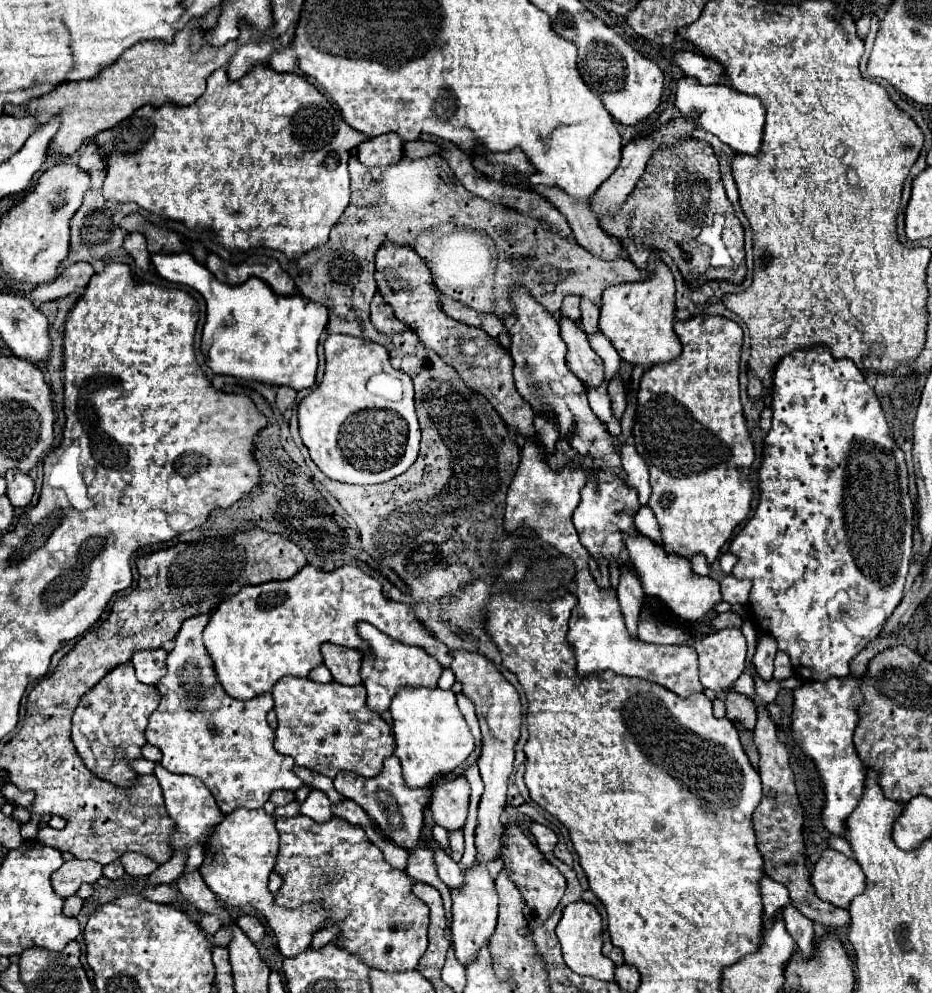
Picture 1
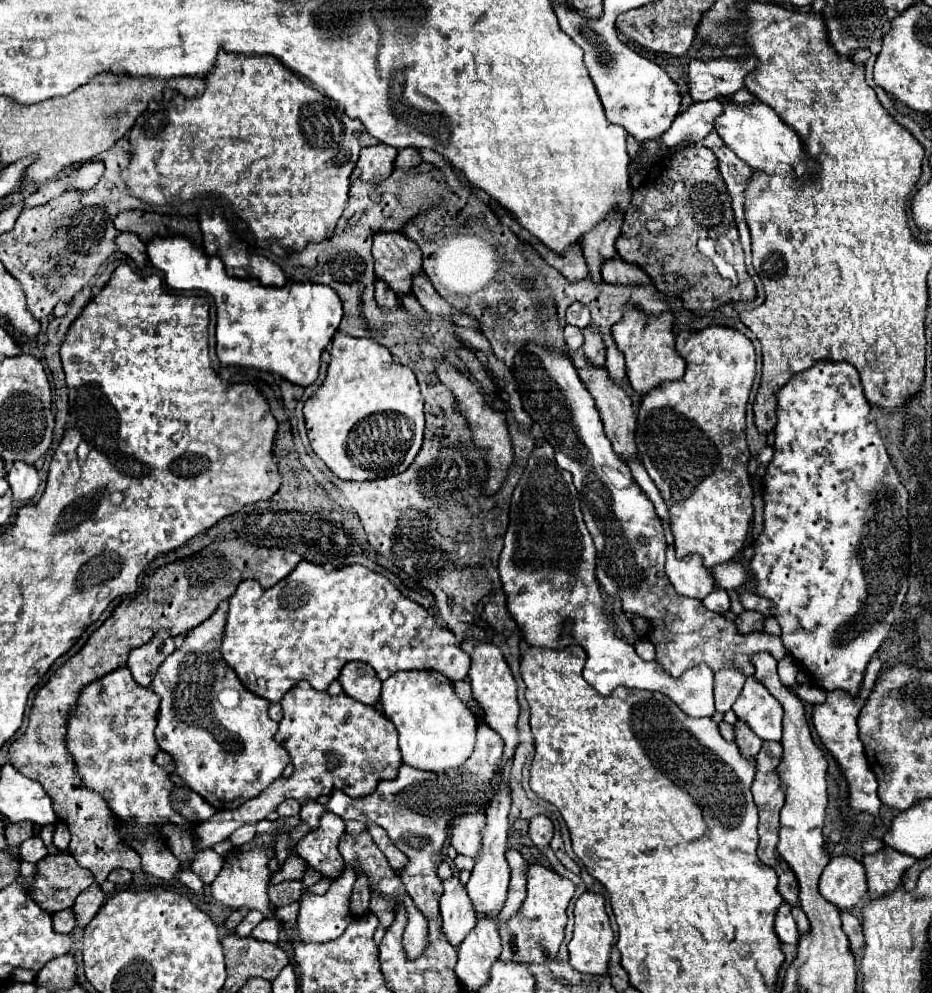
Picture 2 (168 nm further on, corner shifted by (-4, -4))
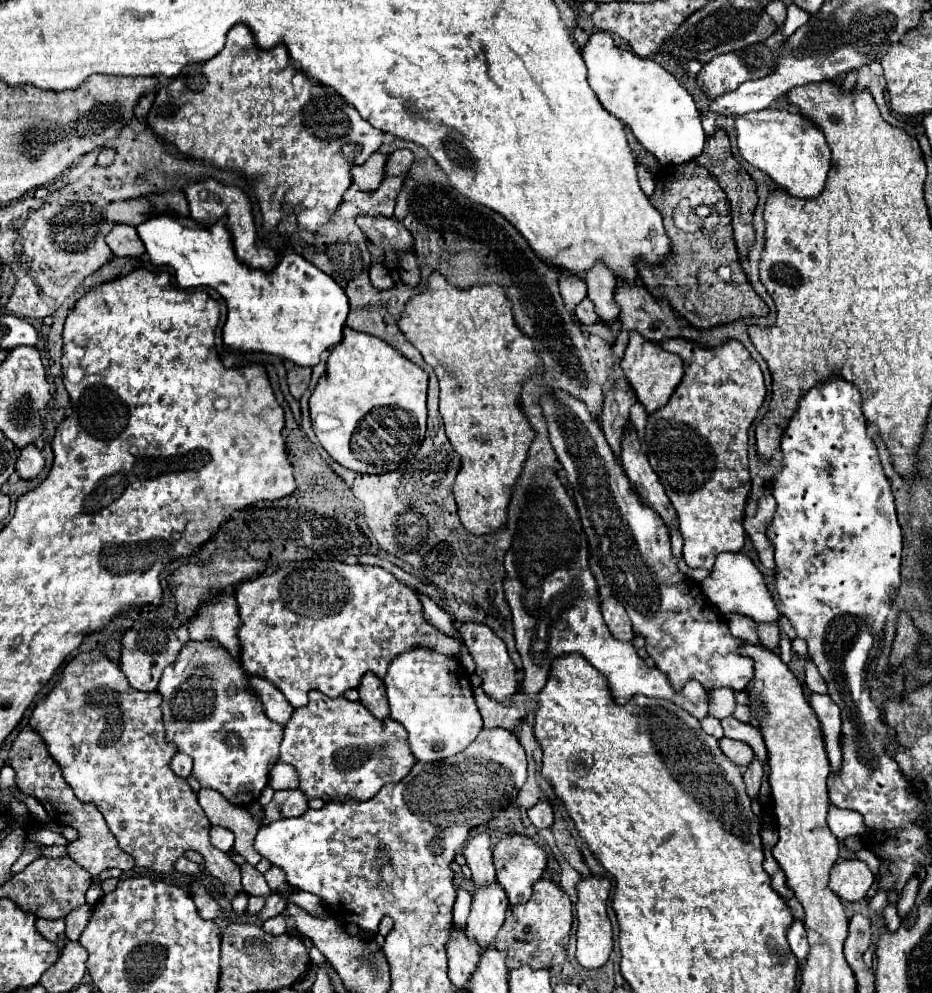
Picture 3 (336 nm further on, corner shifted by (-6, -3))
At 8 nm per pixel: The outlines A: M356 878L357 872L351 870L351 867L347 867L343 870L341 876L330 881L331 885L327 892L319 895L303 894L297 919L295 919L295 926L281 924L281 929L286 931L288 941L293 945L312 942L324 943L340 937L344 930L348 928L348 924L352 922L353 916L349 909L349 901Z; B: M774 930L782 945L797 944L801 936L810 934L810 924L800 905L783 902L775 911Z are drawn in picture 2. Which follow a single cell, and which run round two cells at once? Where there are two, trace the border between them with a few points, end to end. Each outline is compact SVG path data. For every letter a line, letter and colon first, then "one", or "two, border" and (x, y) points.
A: one
B: two, border (793, 906), (790, 911), (795, 920), (797, 933), (800, 936)

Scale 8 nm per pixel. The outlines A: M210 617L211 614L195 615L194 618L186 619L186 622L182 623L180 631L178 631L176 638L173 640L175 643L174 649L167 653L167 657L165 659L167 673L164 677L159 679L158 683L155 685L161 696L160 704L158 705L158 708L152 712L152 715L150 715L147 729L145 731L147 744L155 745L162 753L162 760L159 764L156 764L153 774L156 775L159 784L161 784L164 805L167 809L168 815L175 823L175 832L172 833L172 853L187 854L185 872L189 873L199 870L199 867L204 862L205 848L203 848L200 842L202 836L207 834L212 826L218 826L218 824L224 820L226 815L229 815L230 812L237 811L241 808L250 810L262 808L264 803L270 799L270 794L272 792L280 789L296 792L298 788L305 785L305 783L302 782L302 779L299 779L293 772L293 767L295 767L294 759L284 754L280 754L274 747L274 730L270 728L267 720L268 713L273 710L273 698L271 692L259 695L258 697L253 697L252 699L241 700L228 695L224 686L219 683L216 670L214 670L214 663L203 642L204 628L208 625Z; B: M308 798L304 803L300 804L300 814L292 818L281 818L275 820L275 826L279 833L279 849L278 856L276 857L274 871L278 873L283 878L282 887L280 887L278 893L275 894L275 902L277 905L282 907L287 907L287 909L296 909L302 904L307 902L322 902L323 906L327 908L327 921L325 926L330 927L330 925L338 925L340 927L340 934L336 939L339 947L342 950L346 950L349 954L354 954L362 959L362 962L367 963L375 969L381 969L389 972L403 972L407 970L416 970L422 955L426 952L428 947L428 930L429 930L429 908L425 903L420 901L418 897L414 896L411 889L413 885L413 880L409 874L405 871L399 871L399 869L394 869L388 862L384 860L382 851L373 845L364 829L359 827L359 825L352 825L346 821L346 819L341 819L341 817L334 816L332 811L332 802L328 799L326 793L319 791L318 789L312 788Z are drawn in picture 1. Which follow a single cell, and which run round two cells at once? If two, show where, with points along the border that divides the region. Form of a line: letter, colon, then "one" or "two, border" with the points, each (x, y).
A: two, border (159, 764), (171, 772), (195, 776), (210, 792), (215, 803), (225, 815)
B: two, border (300, 814), (318, 823), (335, 816)

